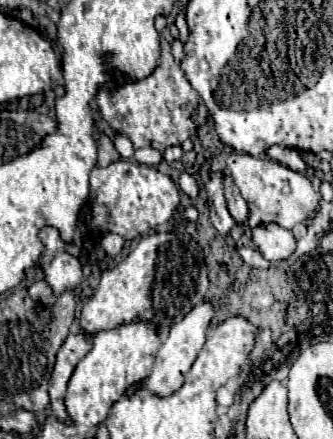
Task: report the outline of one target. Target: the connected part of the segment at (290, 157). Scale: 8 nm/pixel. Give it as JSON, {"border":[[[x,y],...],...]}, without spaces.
{"border":[[[270,146],[266,148],[266,156],[296,170],[296,172],[304,172],[306,170],[306,164],[304,160],[298,156],[298,152],[294,148],[284,148],[284,146]]]}

